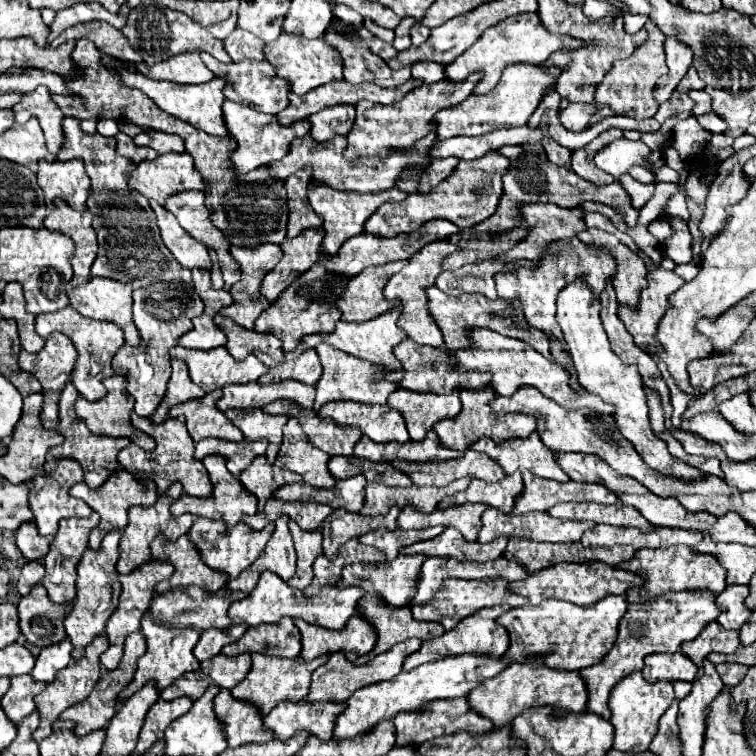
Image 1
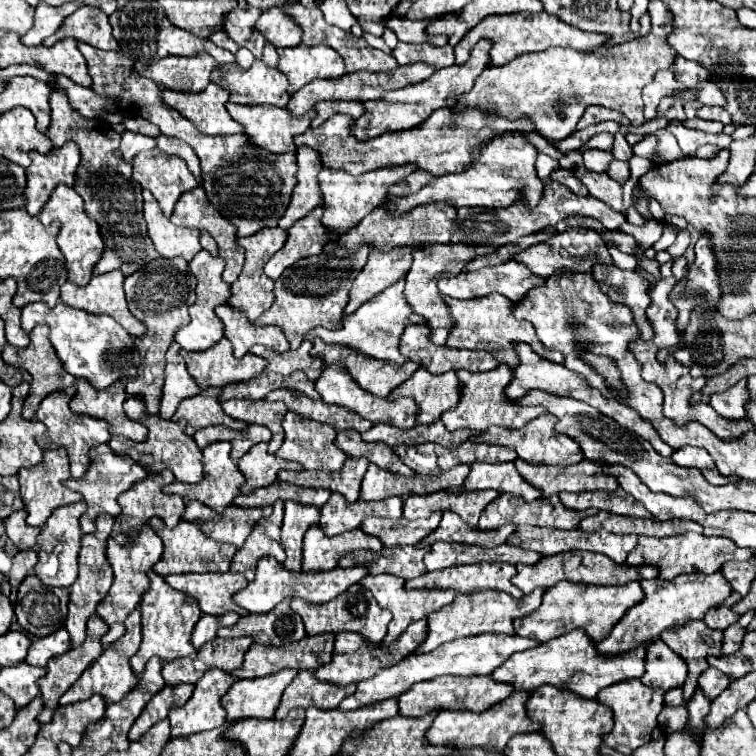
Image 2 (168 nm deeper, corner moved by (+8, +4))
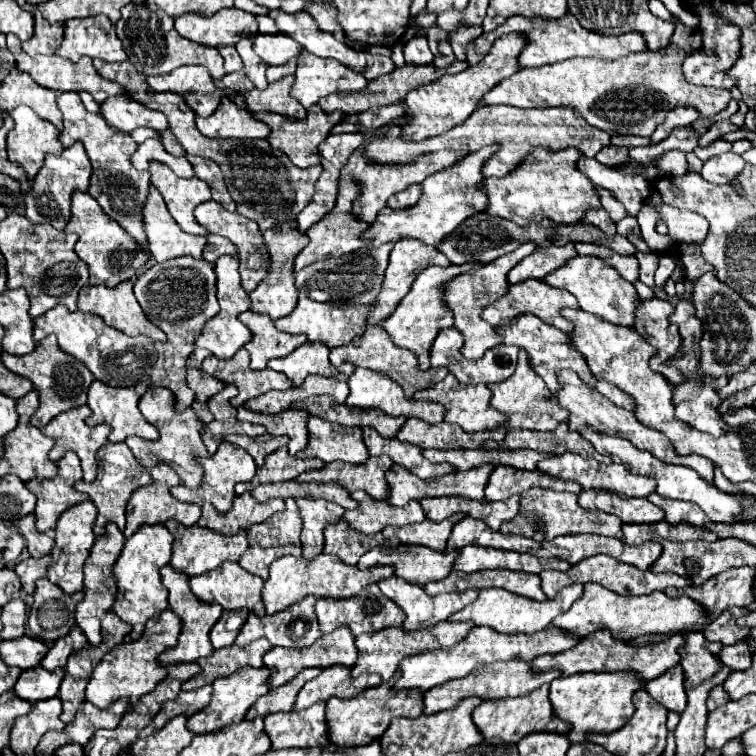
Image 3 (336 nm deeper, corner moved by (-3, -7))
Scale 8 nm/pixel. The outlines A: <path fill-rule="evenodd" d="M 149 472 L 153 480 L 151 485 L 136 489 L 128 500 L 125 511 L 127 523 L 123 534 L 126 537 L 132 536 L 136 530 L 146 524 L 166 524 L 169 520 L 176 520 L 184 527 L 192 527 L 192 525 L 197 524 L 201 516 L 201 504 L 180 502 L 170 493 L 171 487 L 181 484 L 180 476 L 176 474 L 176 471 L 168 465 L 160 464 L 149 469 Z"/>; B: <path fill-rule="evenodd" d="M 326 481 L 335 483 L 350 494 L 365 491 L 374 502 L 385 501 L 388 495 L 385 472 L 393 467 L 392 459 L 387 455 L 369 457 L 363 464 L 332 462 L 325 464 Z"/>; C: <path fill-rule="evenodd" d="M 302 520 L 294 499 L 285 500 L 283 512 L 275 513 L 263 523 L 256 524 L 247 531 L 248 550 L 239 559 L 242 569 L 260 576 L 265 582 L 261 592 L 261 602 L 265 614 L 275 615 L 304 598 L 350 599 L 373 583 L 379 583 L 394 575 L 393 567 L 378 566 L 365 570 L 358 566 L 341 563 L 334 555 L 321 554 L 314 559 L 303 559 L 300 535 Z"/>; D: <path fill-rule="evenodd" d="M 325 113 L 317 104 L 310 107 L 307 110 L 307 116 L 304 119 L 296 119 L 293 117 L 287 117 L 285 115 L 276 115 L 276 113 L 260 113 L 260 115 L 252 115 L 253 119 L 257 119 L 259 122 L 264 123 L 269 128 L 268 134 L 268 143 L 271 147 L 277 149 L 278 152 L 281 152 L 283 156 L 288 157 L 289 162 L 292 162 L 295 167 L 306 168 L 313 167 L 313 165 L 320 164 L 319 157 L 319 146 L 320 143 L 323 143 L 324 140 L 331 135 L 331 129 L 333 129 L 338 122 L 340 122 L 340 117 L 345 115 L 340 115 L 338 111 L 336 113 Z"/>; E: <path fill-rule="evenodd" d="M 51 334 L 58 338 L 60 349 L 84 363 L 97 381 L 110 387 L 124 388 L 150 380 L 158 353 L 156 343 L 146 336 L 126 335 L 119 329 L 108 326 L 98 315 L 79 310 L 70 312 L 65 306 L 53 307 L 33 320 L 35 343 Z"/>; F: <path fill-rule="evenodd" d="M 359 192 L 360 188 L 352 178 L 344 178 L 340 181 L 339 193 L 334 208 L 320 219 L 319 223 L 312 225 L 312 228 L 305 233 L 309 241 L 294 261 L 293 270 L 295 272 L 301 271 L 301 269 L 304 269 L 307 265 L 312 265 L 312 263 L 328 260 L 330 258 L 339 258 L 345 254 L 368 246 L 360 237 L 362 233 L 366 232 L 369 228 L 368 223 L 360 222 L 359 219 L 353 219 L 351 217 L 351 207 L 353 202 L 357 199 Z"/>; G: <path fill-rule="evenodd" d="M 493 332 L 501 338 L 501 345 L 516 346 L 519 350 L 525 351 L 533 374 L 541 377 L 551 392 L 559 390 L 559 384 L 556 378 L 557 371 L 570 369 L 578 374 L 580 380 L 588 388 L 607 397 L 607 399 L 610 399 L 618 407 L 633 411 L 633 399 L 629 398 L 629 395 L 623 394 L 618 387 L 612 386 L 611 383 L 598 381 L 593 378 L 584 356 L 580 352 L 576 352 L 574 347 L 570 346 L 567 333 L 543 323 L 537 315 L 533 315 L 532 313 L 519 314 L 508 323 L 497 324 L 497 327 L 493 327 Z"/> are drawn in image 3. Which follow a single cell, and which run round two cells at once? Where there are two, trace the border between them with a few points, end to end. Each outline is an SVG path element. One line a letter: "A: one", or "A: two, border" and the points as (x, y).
A: one
B: one
C: two, border (300, 557), (285, 554), (276, 558), (269, 565), (266, 581)
D: one
E: one
F: one
G: one

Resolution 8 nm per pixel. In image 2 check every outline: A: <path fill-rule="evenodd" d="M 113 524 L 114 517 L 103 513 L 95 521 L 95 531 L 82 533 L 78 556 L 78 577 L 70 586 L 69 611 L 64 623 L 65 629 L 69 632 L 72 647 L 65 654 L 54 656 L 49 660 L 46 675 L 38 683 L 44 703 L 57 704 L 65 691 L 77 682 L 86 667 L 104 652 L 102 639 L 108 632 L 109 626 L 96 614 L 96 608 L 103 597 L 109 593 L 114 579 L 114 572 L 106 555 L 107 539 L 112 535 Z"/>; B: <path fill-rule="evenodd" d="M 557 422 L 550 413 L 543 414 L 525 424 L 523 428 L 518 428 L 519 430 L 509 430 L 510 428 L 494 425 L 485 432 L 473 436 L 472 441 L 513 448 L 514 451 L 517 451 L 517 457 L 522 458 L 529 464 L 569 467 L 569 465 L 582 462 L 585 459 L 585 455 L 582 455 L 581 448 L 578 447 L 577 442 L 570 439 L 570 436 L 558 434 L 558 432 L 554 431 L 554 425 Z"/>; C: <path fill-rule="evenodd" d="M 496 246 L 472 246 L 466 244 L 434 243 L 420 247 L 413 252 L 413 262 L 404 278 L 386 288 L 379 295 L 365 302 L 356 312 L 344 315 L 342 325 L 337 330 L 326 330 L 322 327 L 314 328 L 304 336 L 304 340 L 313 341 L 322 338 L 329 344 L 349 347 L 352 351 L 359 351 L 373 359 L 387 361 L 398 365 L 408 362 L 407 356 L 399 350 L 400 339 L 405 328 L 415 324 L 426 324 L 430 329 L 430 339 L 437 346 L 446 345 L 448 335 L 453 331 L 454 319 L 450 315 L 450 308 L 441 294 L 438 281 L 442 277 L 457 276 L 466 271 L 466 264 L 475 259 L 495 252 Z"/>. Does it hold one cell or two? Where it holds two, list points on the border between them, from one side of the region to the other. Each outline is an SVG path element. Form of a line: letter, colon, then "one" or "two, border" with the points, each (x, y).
A: two, border (95, 614), (93, 613), (86, 620), (84, 639), (78, 645), (72, 647)
B: one
C: two, border (404, 278), (403, 293), (405, 301), (417, 314), (425, 319), (426, 323)

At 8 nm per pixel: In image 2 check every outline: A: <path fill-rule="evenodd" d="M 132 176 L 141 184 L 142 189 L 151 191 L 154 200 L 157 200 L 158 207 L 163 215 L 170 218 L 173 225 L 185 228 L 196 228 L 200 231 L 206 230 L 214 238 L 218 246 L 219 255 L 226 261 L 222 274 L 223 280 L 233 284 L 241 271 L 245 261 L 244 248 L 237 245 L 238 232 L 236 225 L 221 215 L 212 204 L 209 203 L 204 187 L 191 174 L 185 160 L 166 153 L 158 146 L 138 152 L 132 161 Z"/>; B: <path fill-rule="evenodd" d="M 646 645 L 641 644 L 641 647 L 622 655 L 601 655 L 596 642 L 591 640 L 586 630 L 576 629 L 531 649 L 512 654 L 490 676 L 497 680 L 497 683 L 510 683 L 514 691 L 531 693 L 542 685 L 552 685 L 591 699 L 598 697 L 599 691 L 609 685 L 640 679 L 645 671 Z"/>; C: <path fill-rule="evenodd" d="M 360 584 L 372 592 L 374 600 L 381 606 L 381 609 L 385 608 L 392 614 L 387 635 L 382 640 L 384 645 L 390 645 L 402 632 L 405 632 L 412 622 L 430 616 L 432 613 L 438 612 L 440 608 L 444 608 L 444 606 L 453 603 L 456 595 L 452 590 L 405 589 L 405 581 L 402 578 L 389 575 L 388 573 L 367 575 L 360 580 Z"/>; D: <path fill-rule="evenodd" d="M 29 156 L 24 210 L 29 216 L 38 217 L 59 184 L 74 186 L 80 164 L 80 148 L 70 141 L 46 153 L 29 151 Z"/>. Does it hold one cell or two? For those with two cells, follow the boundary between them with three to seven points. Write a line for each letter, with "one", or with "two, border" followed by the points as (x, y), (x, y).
A: two, border (199, 186), (197, 185), (186, 191), (178, 199), (170, 217)
B: one
C: one
D: one

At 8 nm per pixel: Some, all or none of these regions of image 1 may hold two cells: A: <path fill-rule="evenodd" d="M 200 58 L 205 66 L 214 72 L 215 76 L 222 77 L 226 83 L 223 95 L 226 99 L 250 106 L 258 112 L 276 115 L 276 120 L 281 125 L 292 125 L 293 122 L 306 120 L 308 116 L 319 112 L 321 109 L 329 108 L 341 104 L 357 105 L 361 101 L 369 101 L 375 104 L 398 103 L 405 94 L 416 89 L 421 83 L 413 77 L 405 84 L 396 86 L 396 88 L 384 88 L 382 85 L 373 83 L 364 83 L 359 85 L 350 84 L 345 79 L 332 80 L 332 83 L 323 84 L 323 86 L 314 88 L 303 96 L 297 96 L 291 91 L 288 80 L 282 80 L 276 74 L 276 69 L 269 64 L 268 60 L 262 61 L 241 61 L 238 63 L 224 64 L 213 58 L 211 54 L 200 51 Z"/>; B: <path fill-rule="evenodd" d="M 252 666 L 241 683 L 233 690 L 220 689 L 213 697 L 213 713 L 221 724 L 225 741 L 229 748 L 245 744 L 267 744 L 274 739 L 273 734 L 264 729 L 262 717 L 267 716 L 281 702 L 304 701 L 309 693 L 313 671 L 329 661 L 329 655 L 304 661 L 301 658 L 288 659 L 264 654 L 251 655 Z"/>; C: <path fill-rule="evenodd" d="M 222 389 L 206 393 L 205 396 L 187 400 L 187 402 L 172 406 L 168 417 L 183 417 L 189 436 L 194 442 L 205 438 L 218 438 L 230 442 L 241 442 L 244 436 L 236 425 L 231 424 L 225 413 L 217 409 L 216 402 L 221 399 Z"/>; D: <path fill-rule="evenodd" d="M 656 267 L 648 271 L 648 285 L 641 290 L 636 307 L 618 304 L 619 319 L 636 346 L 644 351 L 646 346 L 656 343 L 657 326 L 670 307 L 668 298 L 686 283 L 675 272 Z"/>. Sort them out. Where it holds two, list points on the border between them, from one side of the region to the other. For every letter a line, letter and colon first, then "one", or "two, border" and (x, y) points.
A: two, border (290, 90), (287, 95), (287, 105), (275, 114)
B: two, border (230, 691), (240, 701), (250, 703), (262, 716)
C: one
D: one

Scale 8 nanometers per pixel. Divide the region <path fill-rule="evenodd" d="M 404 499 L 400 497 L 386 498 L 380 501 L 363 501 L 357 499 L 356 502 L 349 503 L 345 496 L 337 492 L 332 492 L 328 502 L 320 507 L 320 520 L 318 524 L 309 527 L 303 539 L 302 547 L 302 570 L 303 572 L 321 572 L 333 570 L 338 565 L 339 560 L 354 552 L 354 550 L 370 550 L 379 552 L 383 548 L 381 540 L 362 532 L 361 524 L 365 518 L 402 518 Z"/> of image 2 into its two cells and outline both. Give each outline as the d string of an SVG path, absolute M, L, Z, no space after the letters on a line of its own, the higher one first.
M332 492L328 502L320 507L320 526L327 536L336 536L359 528L369 517L402 518L404 499L400 497L386 498L380 501L363 501L349 503L345 496Z
M313 524L303 539L302 570L303 572L333 570L343 556L354 550L379 552L381 548L383 548L381 540L366 535L361 527L340 535L327 536L318 524Z

